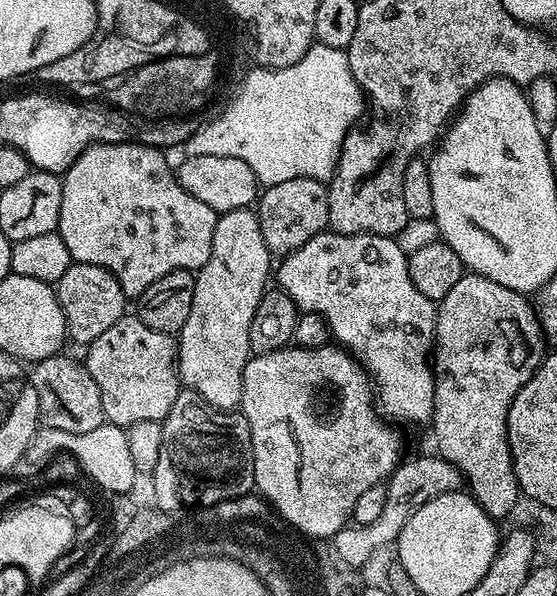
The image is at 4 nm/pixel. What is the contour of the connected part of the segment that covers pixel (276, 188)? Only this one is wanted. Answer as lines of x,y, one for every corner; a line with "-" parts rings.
289,178
287,182
269,184
259,193
254,211
271,255
286,257
328,228
328,184
314,178

